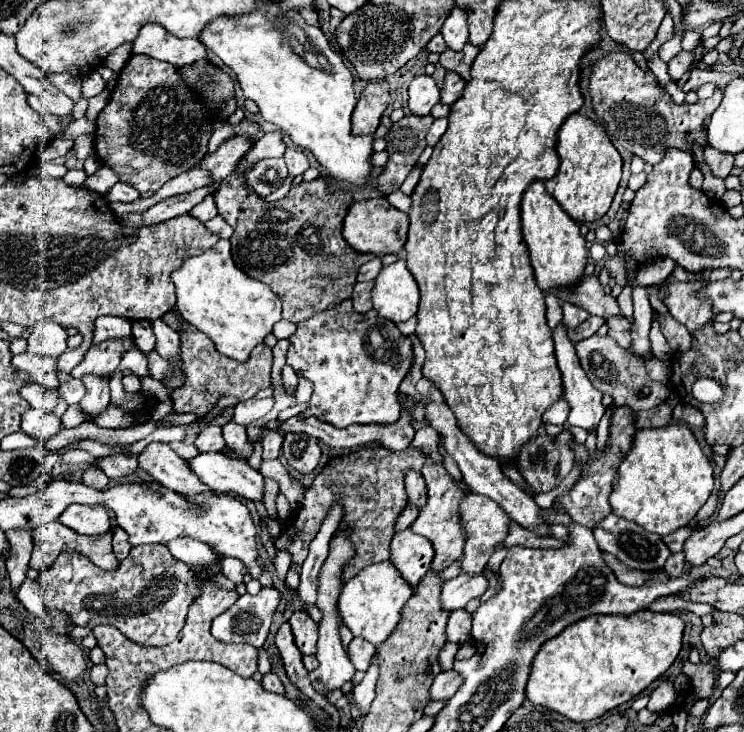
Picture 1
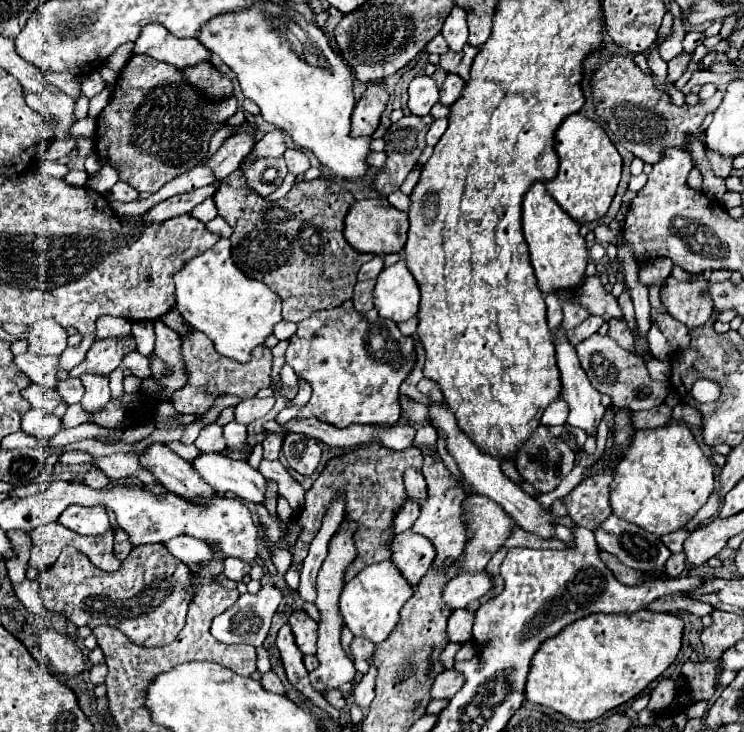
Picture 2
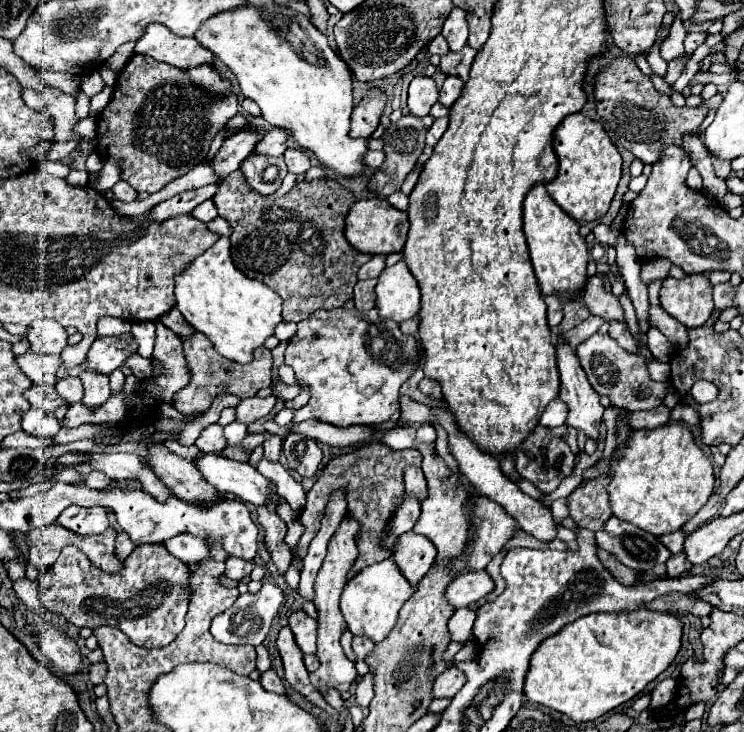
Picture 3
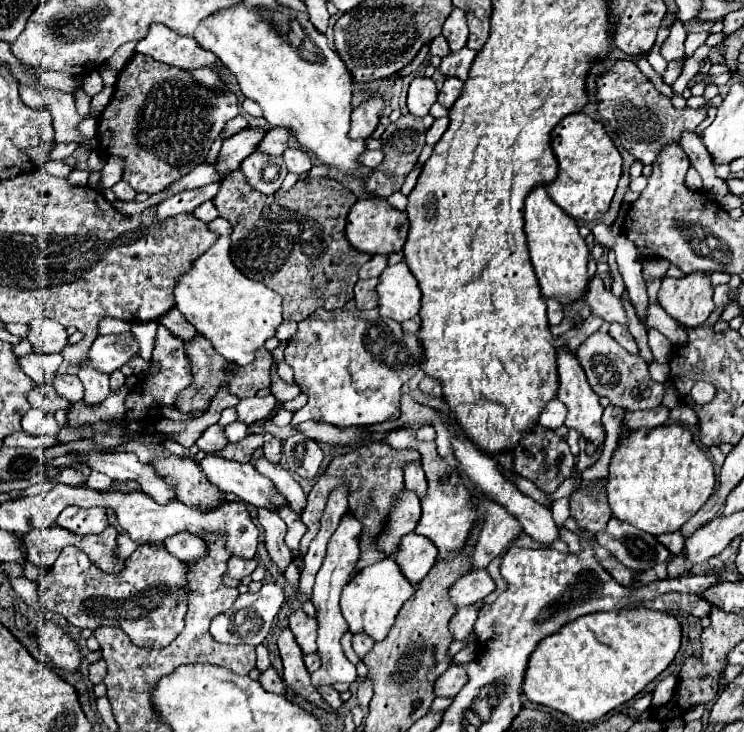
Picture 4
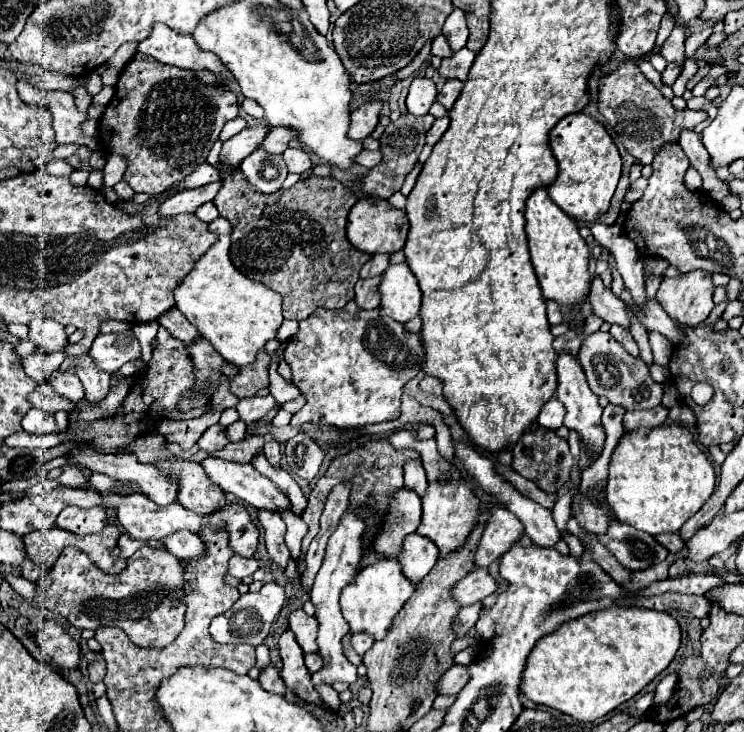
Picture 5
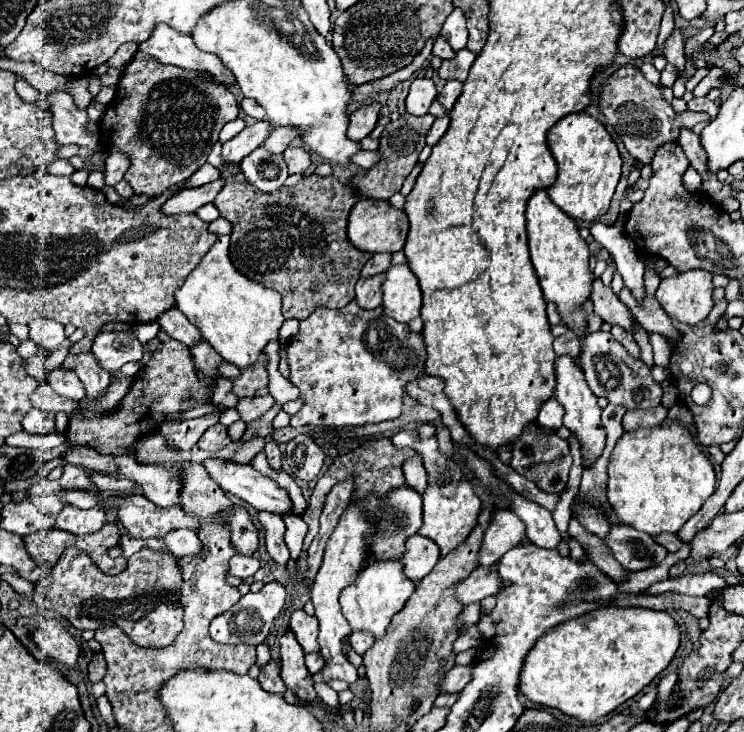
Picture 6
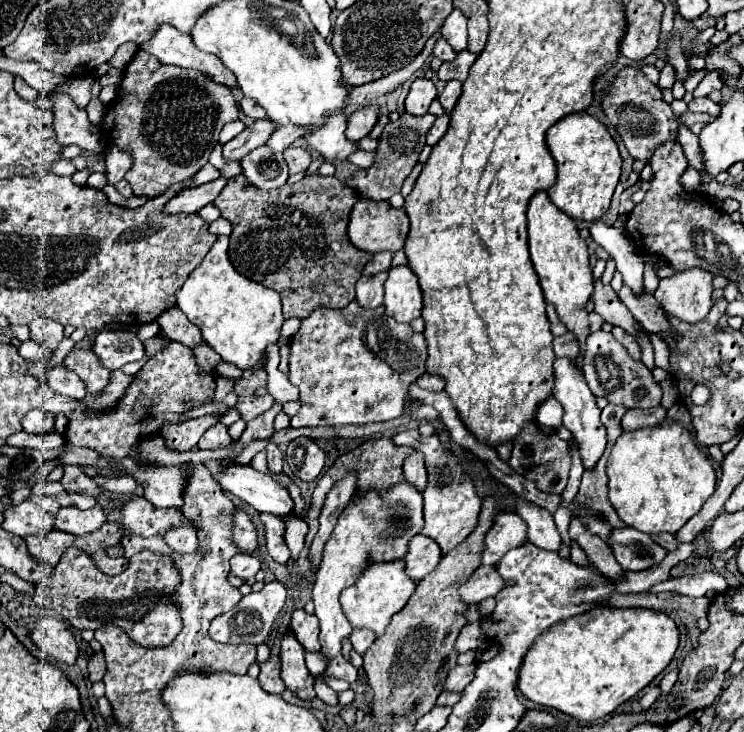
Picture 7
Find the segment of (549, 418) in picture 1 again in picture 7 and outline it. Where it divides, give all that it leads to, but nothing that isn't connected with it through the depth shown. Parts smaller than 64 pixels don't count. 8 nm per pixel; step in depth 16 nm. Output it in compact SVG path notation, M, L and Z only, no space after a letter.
M548 396L548 398L538 406L538 410L536 410L536 420L538 420L540 424L550 426L550 428L560 428L560 426L562 426L562 420L560 420L562 414L564 414L564 410L560 408L558 400L552 398L552 396Z

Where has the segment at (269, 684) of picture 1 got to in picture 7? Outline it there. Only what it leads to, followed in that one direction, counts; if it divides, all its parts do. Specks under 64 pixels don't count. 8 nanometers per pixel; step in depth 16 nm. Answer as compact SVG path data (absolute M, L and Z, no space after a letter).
M272 656L260 666L260 686L270 692L270 694L282 694L284 692L284 682L280 678L280 658Z

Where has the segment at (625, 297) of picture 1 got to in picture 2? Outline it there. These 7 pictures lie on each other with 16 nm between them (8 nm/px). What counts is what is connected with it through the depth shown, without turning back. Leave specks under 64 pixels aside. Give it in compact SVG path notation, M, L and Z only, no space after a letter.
M625 287L621 295L618 297L618 302L622 308L624 318L627 320L631 332L635 330L636 322L634 316L634 307L630 298L630 291Z

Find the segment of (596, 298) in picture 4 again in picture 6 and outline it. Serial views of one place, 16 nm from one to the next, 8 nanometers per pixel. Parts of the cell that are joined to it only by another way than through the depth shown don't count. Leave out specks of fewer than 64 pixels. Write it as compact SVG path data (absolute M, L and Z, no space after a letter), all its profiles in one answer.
M594 280L594 290L592 290L590 300L594 304L594 312L598 316L602 316L602 320L606 320L608 324L622 326L624 330L632 332L634 318L632 318L630 310L620 302L620 298L612 292L610 286L606 288L602 284L602 280Z

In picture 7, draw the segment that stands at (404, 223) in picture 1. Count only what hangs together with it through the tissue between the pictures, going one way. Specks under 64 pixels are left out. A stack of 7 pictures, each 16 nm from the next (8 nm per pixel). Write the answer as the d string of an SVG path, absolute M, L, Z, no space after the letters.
M360 198L350 216L348 236L350 236L352 244L356 244L356 248L360 248L364 252L372 252L372 254L384 252L384 250L398 252L404 248L404 242L408 236L408 216L406 216L404 208L396 210L388 202L374 202L368 198Z

